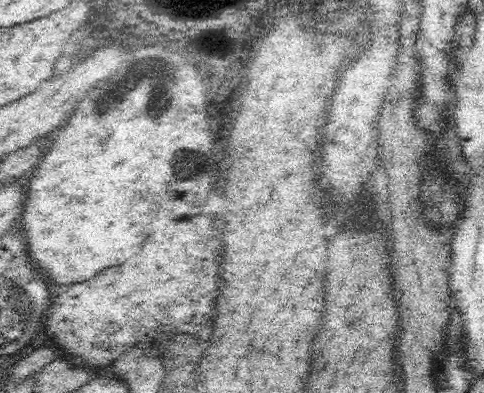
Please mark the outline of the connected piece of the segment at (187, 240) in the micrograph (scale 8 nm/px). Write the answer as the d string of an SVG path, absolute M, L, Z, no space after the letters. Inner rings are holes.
M198 214L170 222L166 230L158 232L160 234L154 234L154 238L150 238L150 242L146 242L146 246L134 254L134 262L100 270L94 278L68 284L66 292L58 294L54 306L50 306L46 314L43 326L44 334L52 335L64 353L81 359L95 369L99 365L112 364L114 359L132 346L142 347L148 354L160 355L165 348L165 340L170 340L172 334L196 334L204 324L210 324L210 318L214 316L214 298L218 296L218 270L222 270L214 218Z

